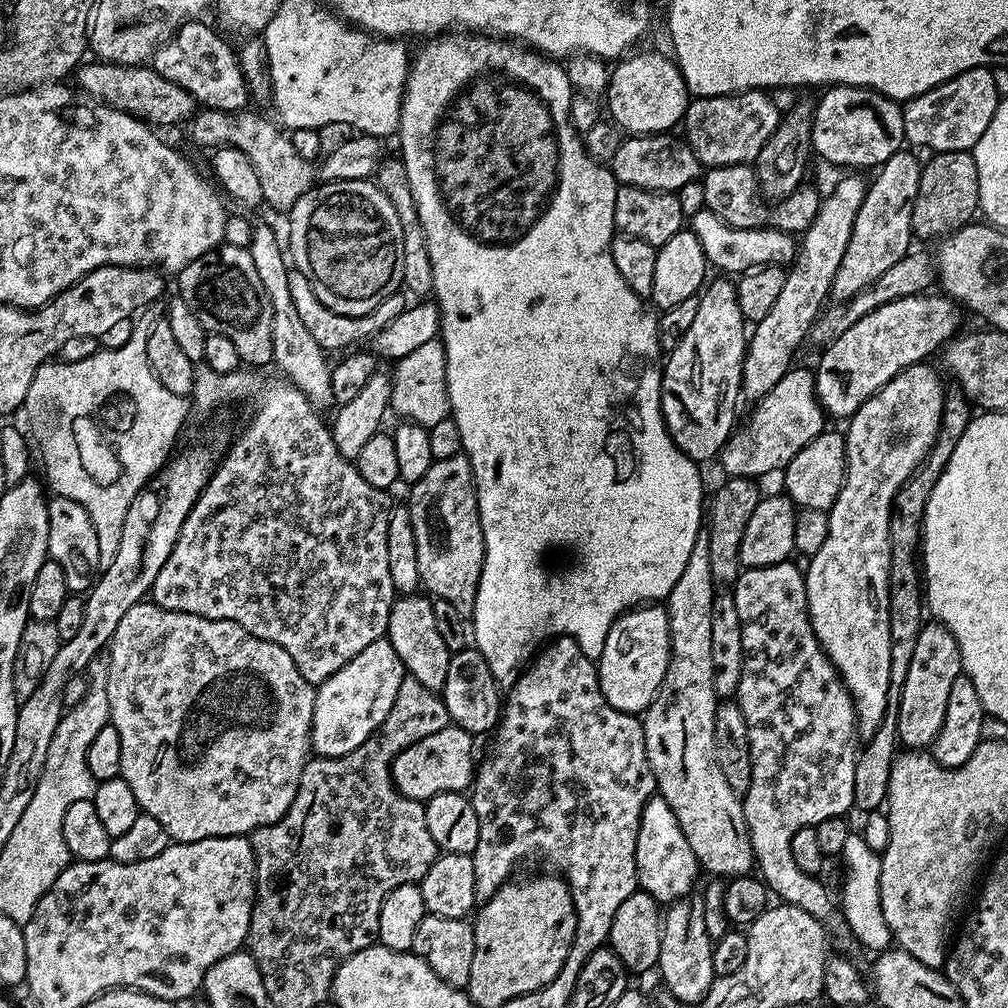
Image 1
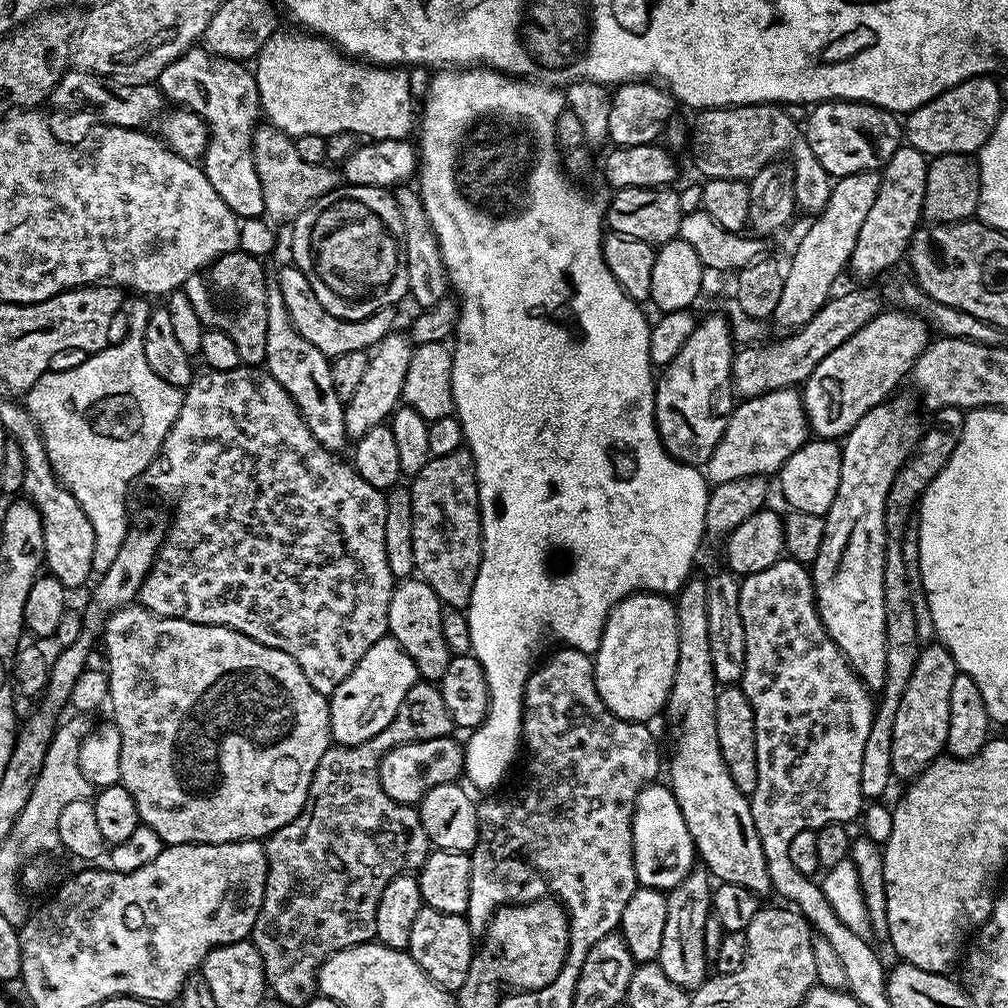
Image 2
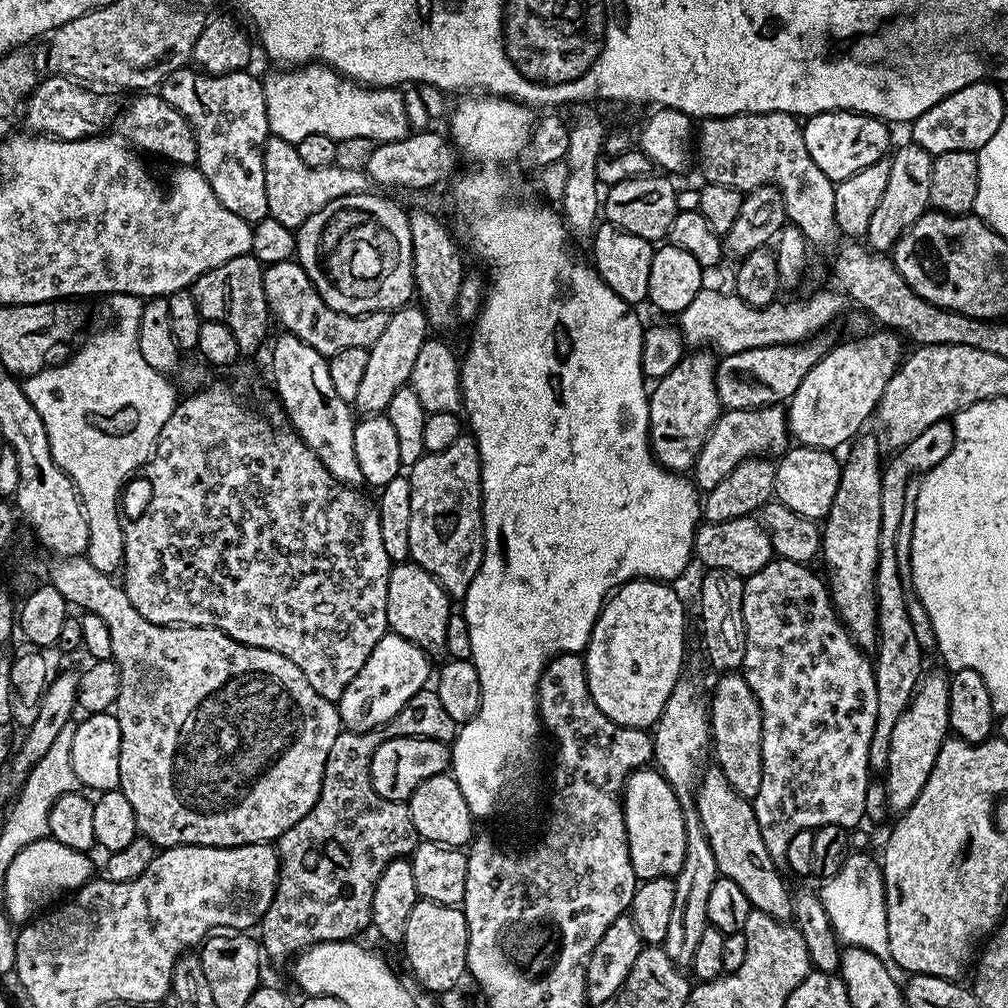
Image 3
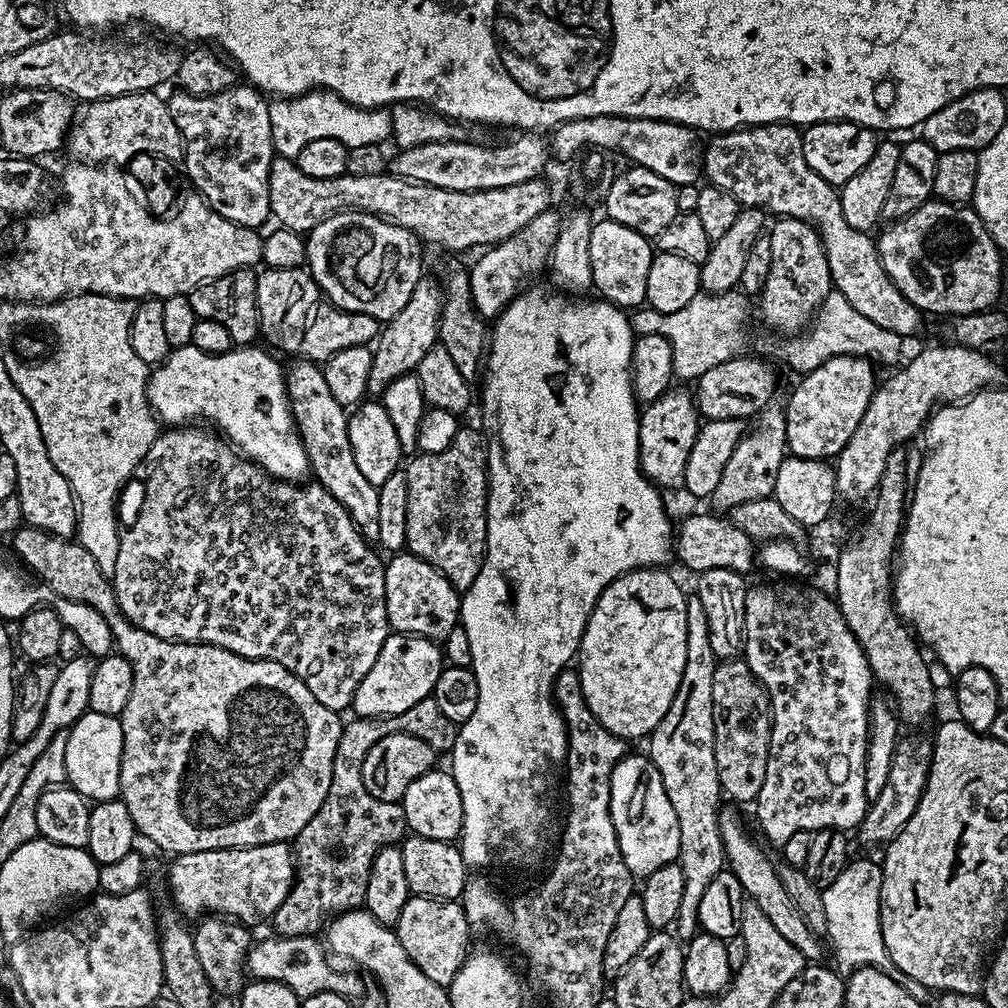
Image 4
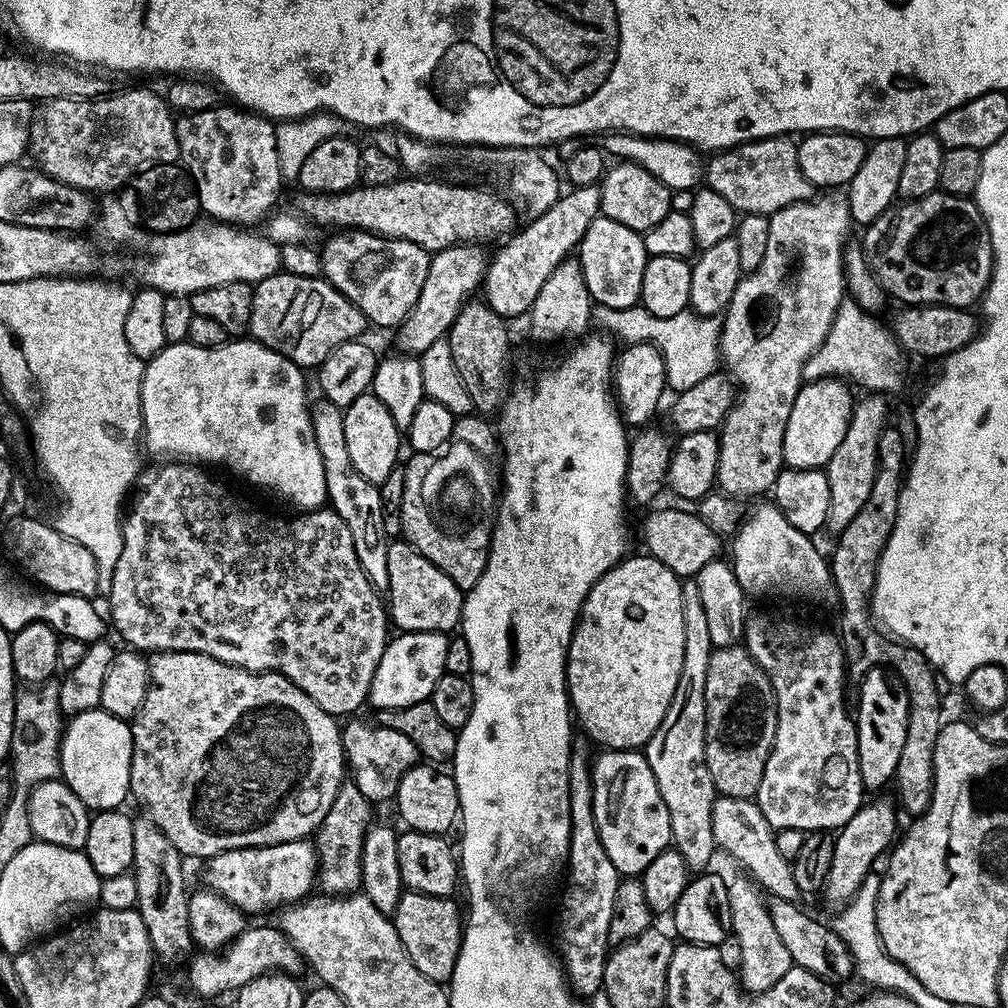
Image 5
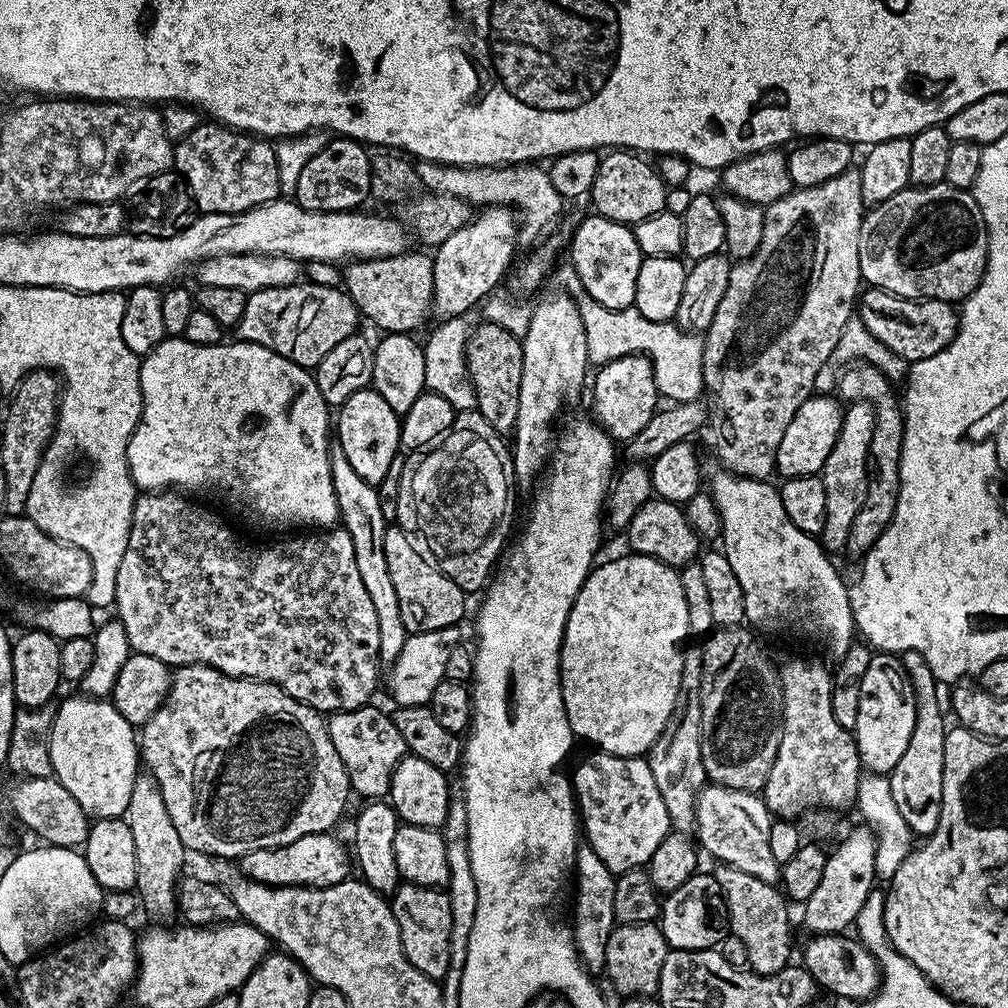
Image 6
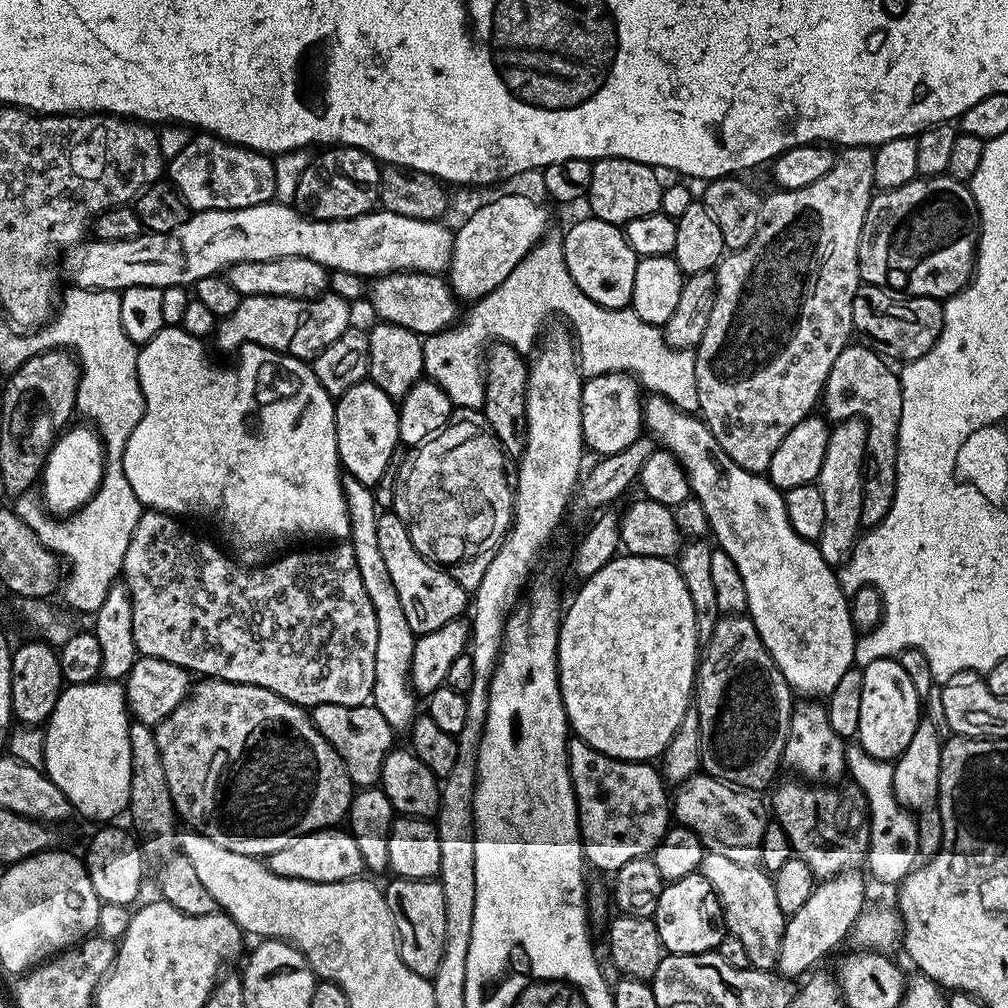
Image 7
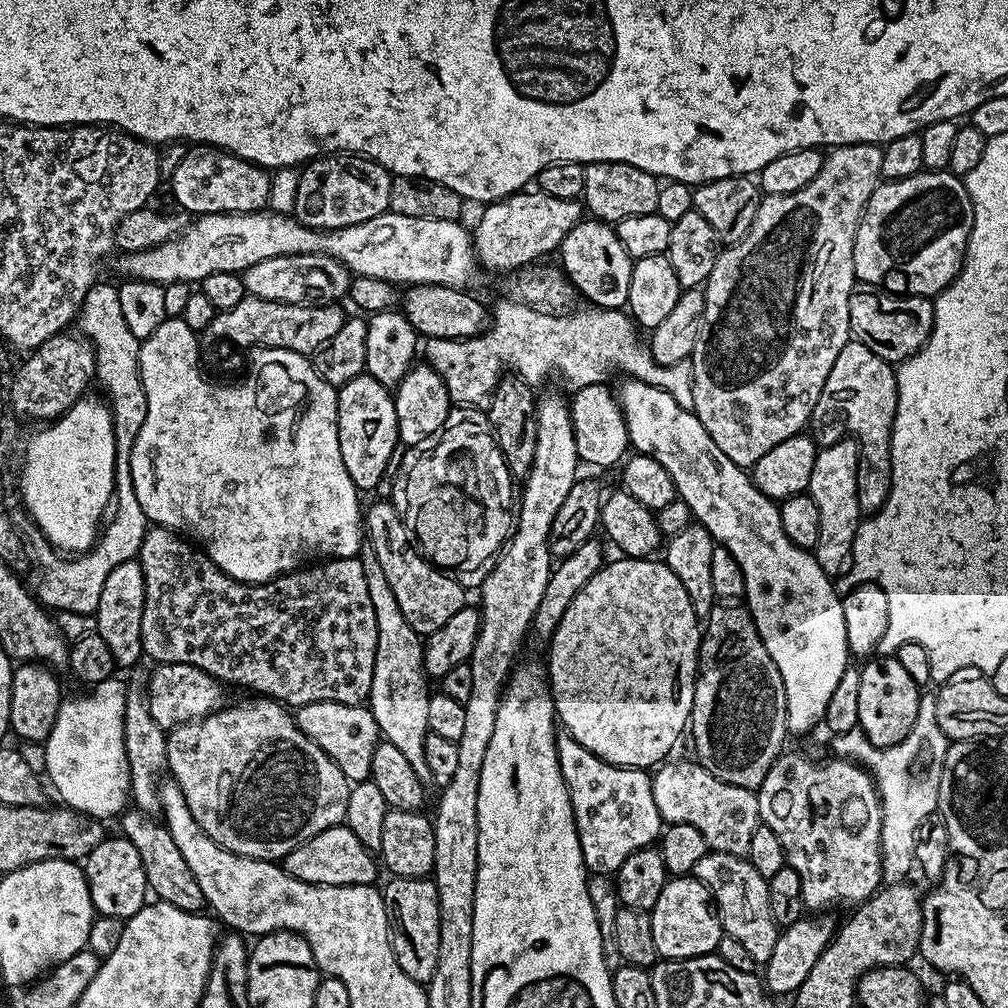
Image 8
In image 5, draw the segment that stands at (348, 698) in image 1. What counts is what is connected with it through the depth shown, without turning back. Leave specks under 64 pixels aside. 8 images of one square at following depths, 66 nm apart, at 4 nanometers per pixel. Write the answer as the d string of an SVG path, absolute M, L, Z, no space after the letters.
M400 632L393 635L384 645L384 653L374 670L374 678L370 682L367 703L373 704L373 709L387 710L389 708L405 708L414 702L429 699L438 678L442 678L445 673L448 641L449 637L442 632Z

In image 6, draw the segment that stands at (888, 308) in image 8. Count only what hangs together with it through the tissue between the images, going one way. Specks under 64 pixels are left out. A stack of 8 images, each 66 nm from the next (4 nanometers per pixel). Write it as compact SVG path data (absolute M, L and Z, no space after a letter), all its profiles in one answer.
M865 287L858 296L858 319L894 354L901 356L905 362L915 362L925 360L938 350L946 350L950 342L956 337L956 332L960 329L960 317L957 309L946 300L907 300L901 296L895 296L892 292L887 292L881 288Z

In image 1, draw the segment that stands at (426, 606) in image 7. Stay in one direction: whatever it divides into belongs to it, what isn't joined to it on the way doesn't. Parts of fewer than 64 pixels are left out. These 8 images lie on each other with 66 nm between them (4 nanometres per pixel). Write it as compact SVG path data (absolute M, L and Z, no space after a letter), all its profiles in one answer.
M404 594L393 603L386 638L404 663L407 675L422 682L422 686L432 692L443 693L446 670L450 670L452 653L449 652L446 642L442 642L442 634L438 634L438 625L434 622L432 613L432 600L427 595L420 595Z

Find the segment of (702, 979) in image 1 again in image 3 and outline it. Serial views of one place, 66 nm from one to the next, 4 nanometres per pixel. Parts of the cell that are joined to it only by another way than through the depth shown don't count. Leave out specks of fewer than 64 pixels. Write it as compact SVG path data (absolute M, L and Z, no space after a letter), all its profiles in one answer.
M681 678L666 702L664 713L654 725L652 755L655 767L670 782L680 807L684 809L686 858L682 862L682 870L674 877L674 911L670 913L670 926L666 930L666 938L662 945L666 954L670 954L672 961L682 970L691 969L694 950L702 938L702 930L709 927L710 890L714 890L714 882L720 876L718 862L714 862L714 850L710 850L710 842L693 807L694 785L705 767L704 748L706 752L709 744L710 700L706 695L706 688L696 680Z

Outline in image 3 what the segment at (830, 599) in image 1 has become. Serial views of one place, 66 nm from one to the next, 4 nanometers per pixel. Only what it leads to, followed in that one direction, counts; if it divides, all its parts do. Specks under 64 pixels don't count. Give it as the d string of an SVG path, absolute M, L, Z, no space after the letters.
M857 439L847 449L847 452L849 451L848 461L845 459L842 464L838 494L834 494L834 502L822 524L824 533L822 560L828 563L828 572L832 577L827 577L826 583L832 594L832 603L836 605L840 619L844 621L845 628L861 648L872 650L876 646L876 598L874 593L876 590L876 564L880 560L880 478L882 475L882 459L880 460L880 448L874 441L859 440Z

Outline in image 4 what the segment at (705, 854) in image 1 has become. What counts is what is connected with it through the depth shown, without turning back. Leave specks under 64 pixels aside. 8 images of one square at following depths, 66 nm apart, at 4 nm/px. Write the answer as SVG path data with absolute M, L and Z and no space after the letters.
M721 811L720 837L724 843L724 858L727 867L738 878L745 897L760 907L762 914L770 918L770 926L774 926L774 930L778 930L782 938L786 938L792 946L797 948L805 961L819 961L820 955L824 952L823 946L820 945L821 937L810 930L806 918L798 910L798 906L794 906L794 898L786 894L786 886L782 886L777 865L772 865L771 858L752 841L752 836L744 830L744 824L740 821L738 813Z

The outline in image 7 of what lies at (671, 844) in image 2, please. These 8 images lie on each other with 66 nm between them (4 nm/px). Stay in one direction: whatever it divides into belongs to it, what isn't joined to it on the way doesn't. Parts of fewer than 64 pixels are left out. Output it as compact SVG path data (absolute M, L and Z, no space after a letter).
M579 738L568 741L568 769L572 775L572 789L576 791L576 812L580 815L580 842L584 845L584 859L589 865L614 874L626 862L642 858L656 851L660 839L670 827L670 796L664 793L666 781L648 762L616 760L585 744Z

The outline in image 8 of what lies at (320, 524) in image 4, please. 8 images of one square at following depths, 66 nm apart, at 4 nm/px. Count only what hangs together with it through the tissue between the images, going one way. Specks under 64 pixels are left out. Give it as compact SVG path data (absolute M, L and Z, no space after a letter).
M159 526L149 527L147 534L144 535L138 559L144 579L142 646L147 659L152 659L152 662L156 664L192 664L195 668L200 668L215 676L225 685L241 684L244 688L253 688L256 691L253 693L264 698L271 698L285 706L299 706L310 702L363 705L367 701L370 682L374 678L378 626L374 618L374 605L370 602L370 590L366 590L366 574L359 559L333 560L328 558L323 562L312 562L307 566L301 566L294 572L286 572L265 584L243 584L227 576L218 566L214 566L195 543L189 542L183 535L171 532L169 528Z

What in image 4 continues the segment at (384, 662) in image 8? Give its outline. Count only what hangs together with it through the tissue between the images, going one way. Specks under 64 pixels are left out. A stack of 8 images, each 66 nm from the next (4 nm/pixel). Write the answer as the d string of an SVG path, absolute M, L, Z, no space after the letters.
M300 358L293 364L296 365L292 369L289 367L286 372L288 405L292 407L294 427L308 452L311 475L325 490L334 494L338 502L342 502L361 532L374 534L378 530L377 485L366 482L362 470L358 470L358 462L354 462L348 429L349 413L345 405L334 398L330 386L326 386L324 369L319 363Z

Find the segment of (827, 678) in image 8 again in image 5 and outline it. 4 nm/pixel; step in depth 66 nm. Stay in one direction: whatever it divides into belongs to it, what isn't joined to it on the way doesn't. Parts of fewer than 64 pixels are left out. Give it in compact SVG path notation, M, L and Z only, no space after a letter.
M775 503L760 504L743 517L731 537L730 563L742 590L752 596L797 596L824 604L834 596L834 572L829 561L812 545L813 537L786 522Z

